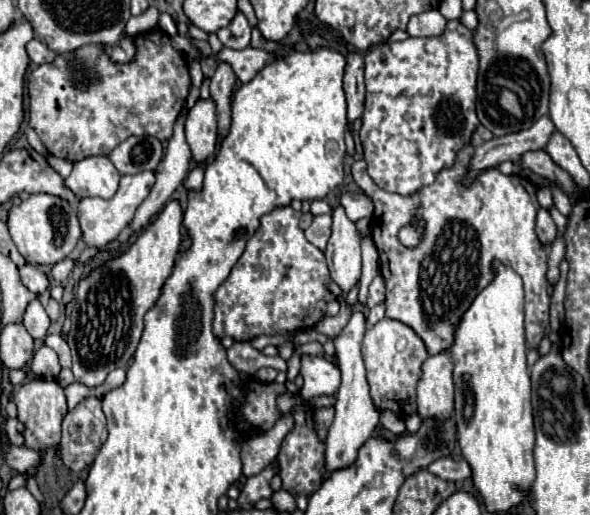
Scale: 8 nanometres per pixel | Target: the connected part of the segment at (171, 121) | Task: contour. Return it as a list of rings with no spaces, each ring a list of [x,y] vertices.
[[[151,29],[151,31],[145,31],[141,35],[135,37],[135,57],[129,61],[129,63],[115,63],[109,55],[109,49],[105,49],[103,45],[83,45],[75,51],[69,51],[69,53],[61,53],[55,57],[55,61],[51,63],[45,63],[45,65],[39,65],[31,71],[29,75],[29,127],[35,129],[35,133],[39,135],[39,139],[43,141],[43,145],[47,147],[47,151],[55,157],[61,157],[61,159],[67,159],[67,161],[81,161],[89,155],[109,155],[121,141],[125,141],[127,137],[131,135],[153,135],[161,141],[167,141],[171,135],[173,135],[173,125],[175,125],[175,119],[177,115],[181,113],[183,105],[185,105],[185,99],[189,95],[189,87],[191,87],[191,77],[189,77],[189,69],[187,69],[187,61],[185,57],[173,49],[171,45],[171,37],[163,31],[163,29]]]

